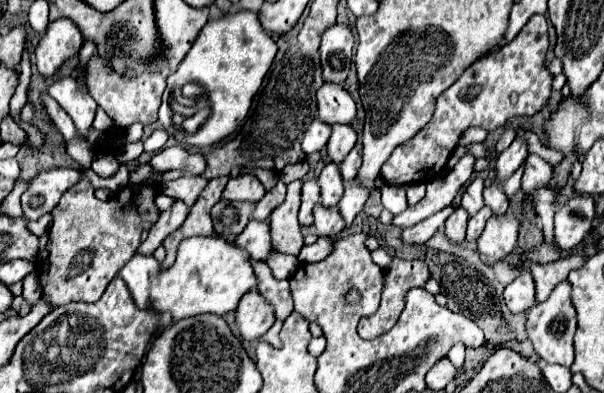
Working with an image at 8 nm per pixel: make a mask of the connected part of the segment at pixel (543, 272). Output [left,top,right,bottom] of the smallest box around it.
[531,254,585,302]

